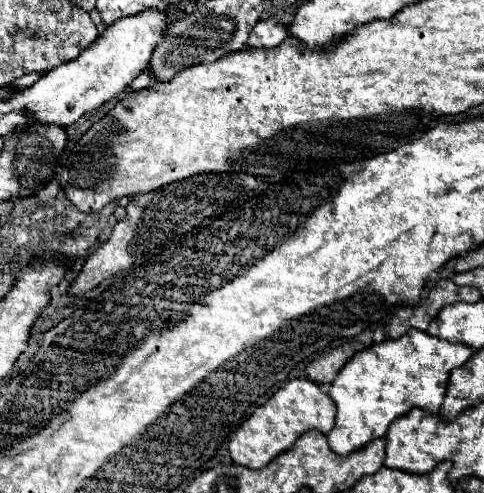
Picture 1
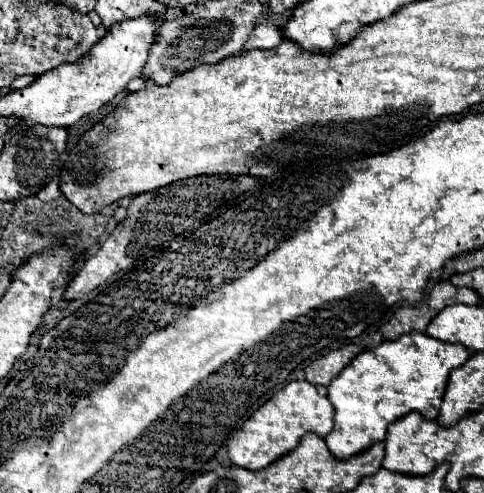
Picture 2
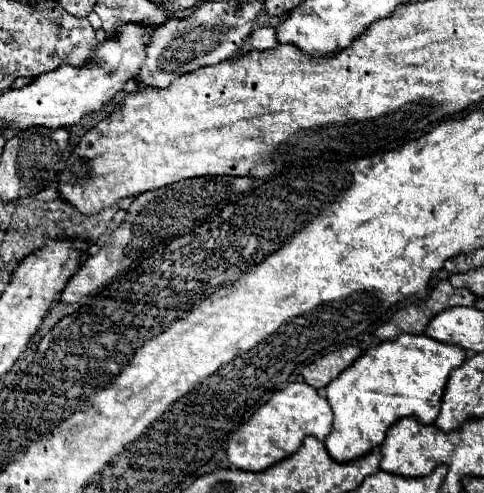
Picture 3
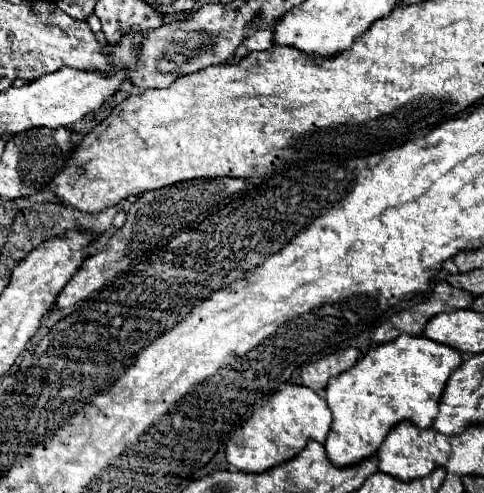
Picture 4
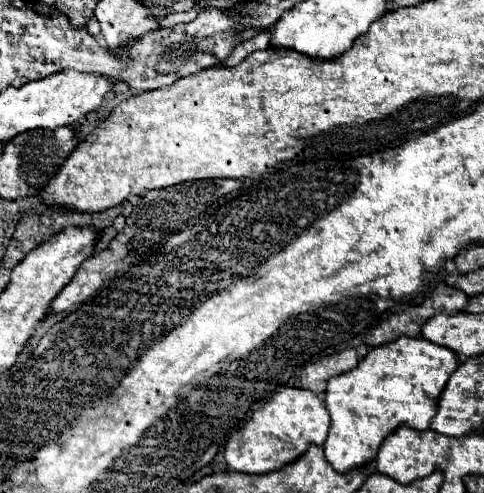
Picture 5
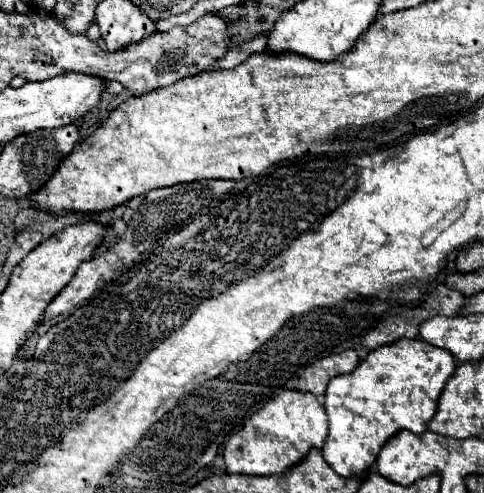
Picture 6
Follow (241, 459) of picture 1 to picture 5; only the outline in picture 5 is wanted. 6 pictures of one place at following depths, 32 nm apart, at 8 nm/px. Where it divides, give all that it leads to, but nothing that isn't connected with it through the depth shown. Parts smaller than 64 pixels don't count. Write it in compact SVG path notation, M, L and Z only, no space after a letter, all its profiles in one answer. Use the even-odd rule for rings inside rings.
M284 386L278 394L274 394L260 410L252 414L252 418L230 436L224 458L228 466L236 472L246 474L266 474L270 470L278 470L284 464L294 462L308 444L322 446L330 430L330 412L322 398L306 388Z

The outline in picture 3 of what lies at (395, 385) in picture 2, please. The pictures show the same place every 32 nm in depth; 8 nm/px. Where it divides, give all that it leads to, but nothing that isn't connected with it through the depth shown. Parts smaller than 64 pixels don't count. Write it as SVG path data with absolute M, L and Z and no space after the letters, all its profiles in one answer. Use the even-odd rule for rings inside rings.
M400 334L396 340L380 342L364 352L326 386L326 398L334 410L334 428L324 440L330 456L336 462L350 462L368 454L384 442L386 430L394 422L410 414L420 422L434 422L448 376L464 360L464 348L440 344L426 334Z

